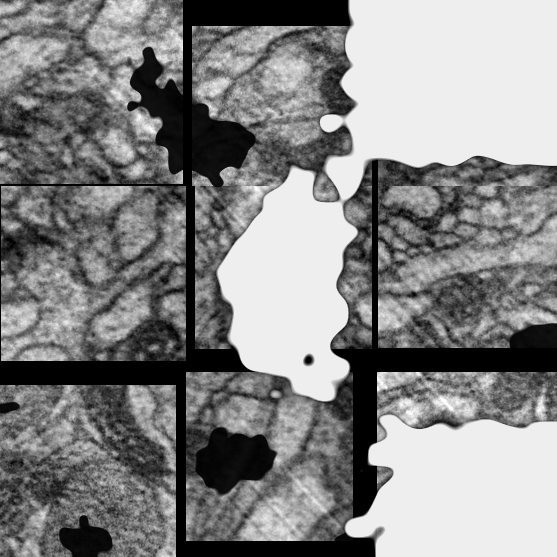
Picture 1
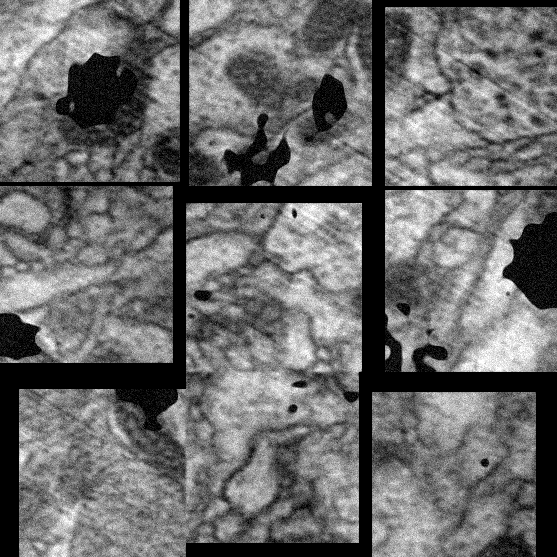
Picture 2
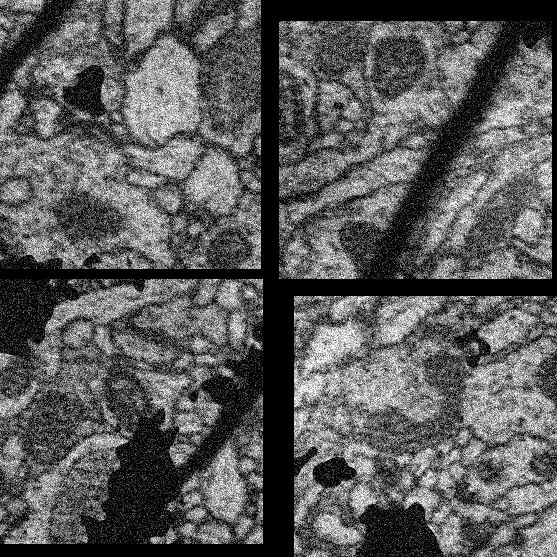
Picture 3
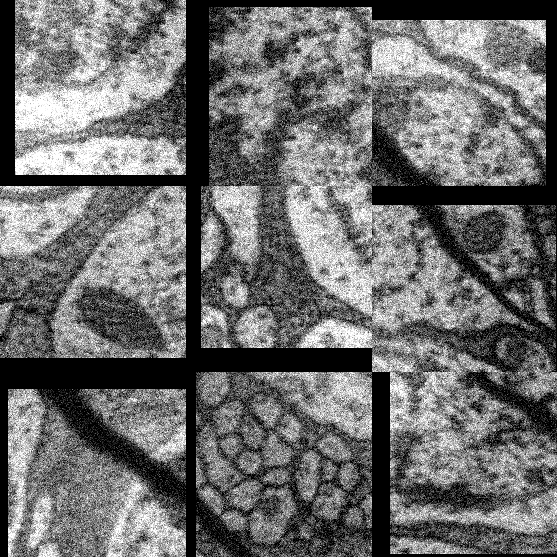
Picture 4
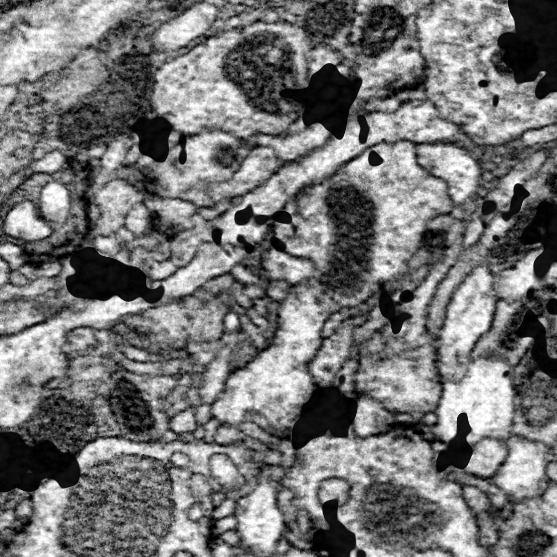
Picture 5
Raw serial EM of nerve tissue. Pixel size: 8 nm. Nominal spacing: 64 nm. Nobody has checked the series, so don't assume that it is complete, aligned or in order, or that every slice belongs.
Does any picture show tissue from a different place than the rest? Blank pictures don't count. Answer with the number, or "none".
4

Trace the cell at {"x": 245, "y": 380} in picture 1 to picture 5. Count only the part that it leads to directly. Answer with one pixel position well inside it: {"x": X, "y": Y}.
{"x": 447, "y": 161}

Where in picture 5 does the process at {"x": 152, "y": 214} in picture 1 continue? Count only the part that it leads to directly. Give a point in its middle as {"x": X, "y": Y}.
{"x": 484, "y": 460}

